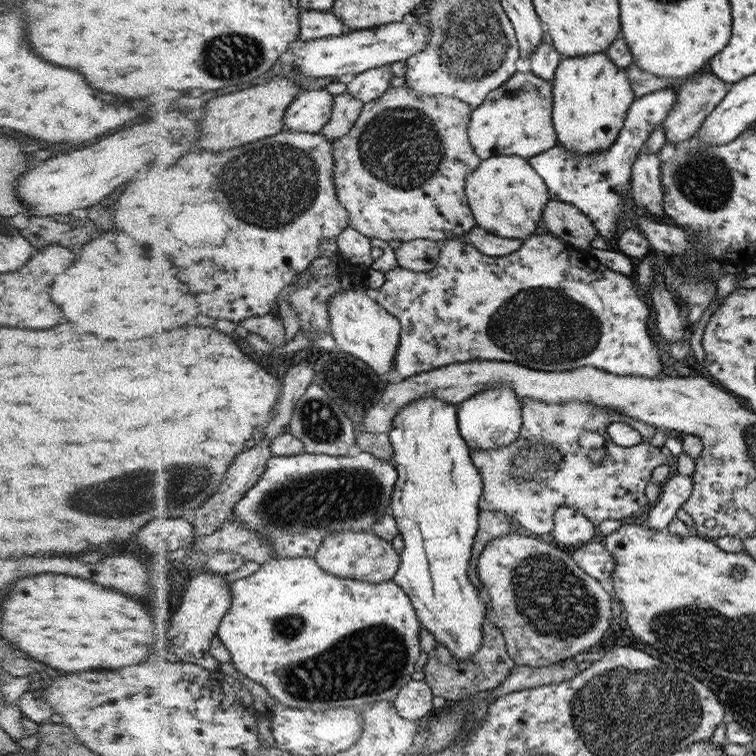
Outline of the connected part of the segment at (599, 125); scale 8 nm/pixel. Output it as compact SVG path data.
M606 52L586 54L582 57L564 57L555 70L554 112L552 122L559 136L557 146L574 154L592 155L604 152L614 145L623 128L624 117L635 100L631 79L626 69L616 66Z

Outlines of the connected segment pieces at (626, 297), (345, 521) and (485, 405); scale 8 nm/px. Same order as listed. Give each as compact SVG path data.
M541 233L532 235L524 240L522 247L517 252L512 252L506 256L488 256L479 252L473 244L469 244L462 237L446 239L439 242L439 260L437 265L429 272L424 274L415 271L402 269L402 266L394 268L392 273L386 274L387 281L375 293L375 299L386 307L393 315L396 315L403 324L401 348L396 356L396 368L392 370L391 382L402 381L412 375L438 369L446 365L463 363L468 361L502 361L512 362L520 366L526 366L529 369L544 370L544 372L560 372L581 367L592 366L600 370L606 370L610 374L618 376L644 376L644 378L656 378L662 368L662 346L658 346L658 340L654 342L652 332L648 328L650 322L650 306L646 300L638 294L634 282L628 276L616 273L604 266L597 257L591 255L588 251L578 249L570 244L560 241L552 233Z
M308 452L296 456L274 456L269 461L262 480L236 506L233 518L274 541L274 557L316 557L324 539L332 533L348 530L374 531L374 524L386 513L392 513L392 499L398 479L400 470L397 464L378 459L370 452L362 452L355 457Z
M508 385L486 387L459 403L459 431L471 449L494 449L514 443L523 426L522 398Z

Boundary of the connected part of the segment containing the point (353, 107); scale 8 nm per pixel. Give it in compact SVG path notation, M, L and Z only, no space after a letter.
M349 91L336 96L334 105L334 118L324 127L321 134L324 134L330 142L335 143L338 138L344 138L350 134L358 119L364 114L366 102L360 98L354 98Z

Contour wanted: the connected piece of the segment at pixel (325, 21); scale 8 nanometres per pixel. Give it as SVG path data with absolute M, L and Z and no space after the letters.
M304 11L301 16L301 38L326 38L329 36L344 35L349 29L346 24L333 12Z

